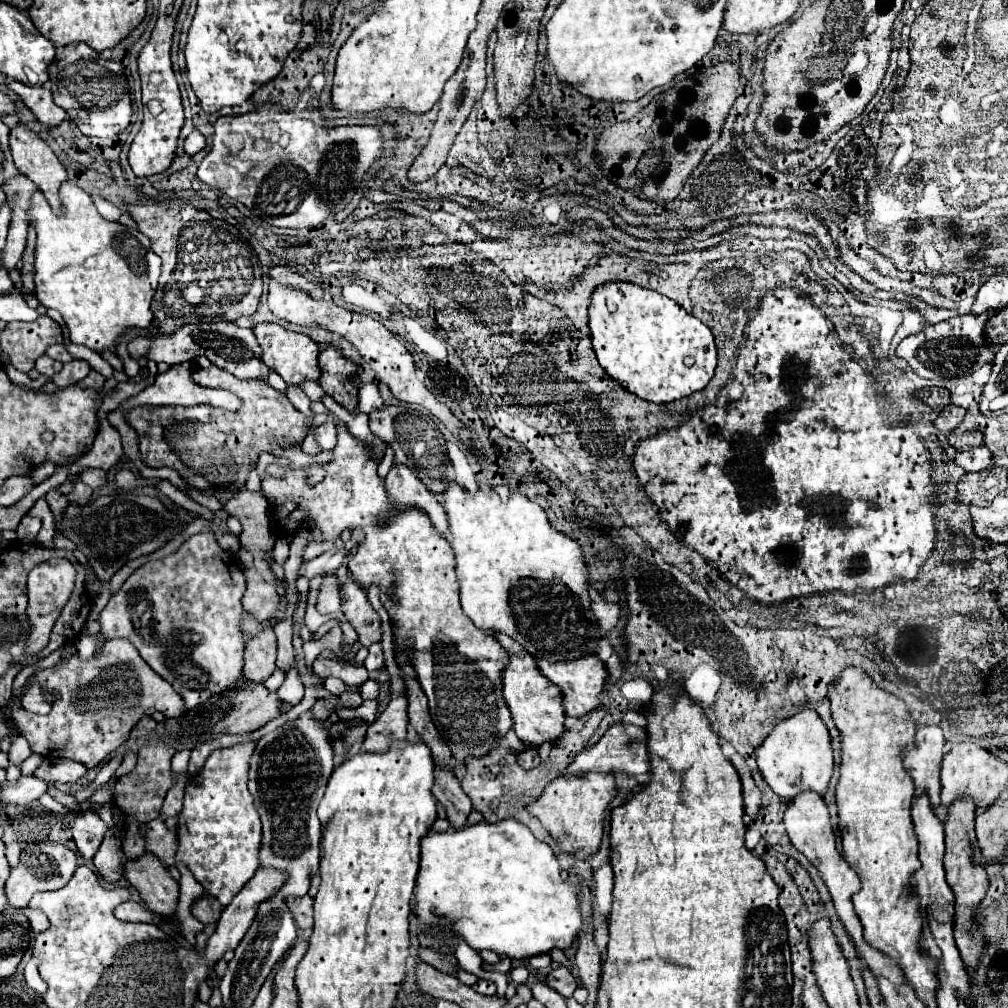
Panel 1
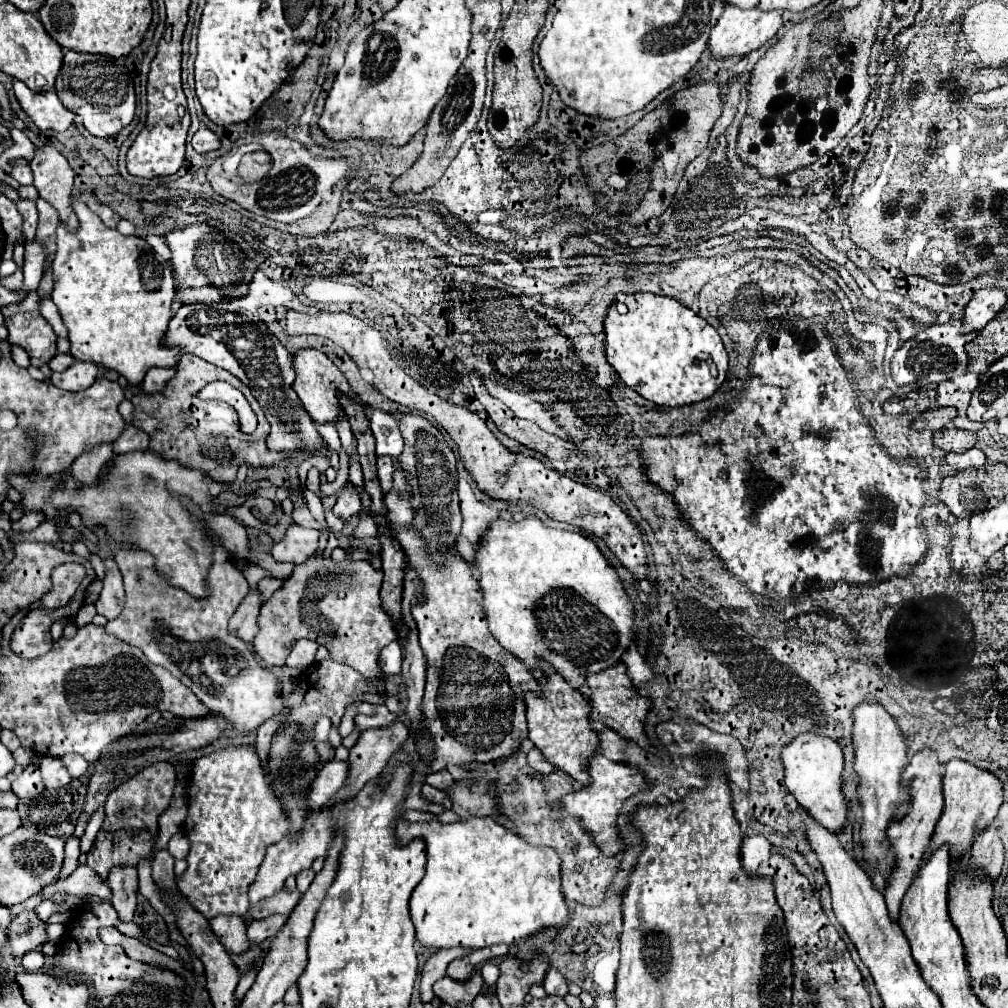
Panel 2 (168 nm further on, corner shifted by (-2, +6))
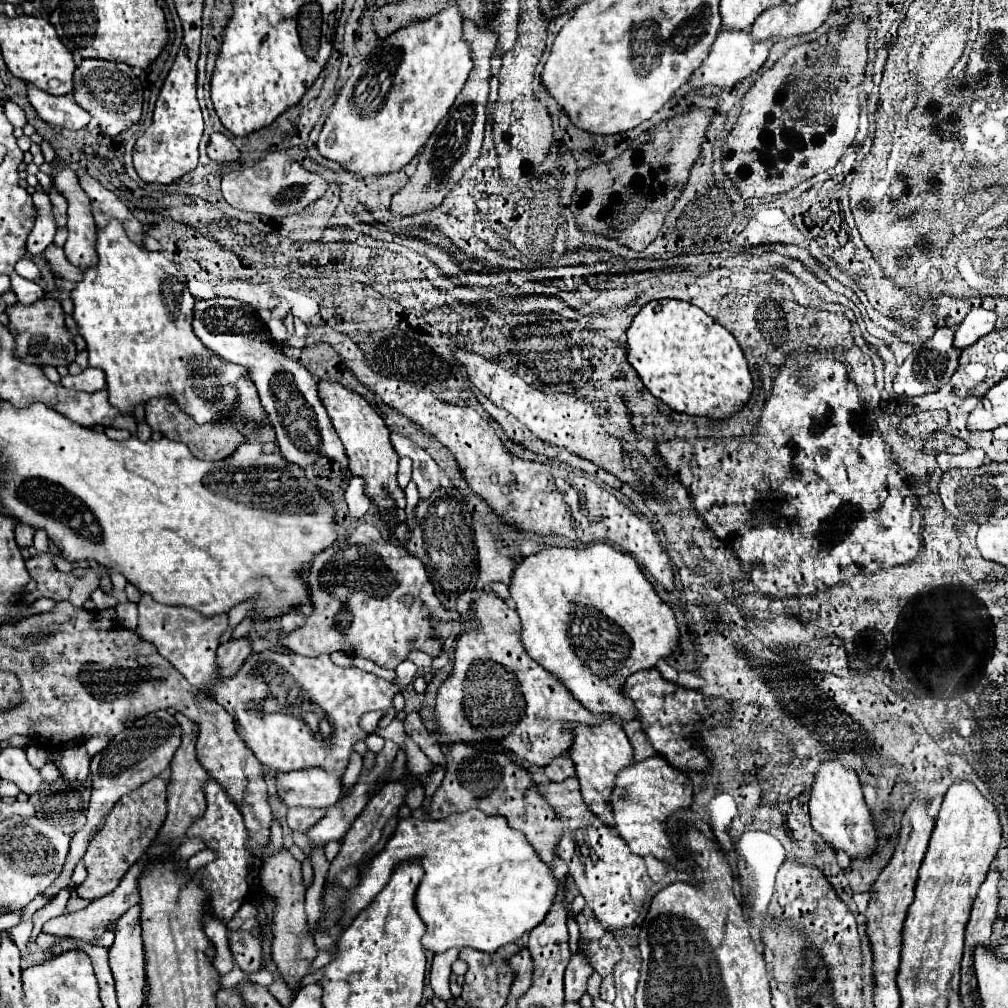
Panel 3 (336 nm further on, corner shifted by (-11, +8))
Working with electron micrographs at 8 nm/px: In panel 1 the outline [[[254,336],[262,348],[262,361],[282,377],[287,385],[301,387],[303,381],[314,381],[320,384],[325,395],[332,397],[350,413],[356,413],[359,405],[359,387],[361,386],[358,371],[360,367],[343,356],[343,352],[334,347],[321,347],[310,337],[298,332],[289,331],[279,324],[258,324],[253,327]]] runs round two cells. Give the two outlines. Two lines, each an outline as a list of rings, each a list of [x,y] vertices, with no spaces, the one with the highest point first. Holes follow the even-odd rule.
[[[258,324],[253,327],[254,336],[262,348],[262,361],[270,369],[282,377],[287,385],[301,387],[303,381],[318,382],[321,376],[319,369],[319,355],[322,347],[310,337],[298,332],[289,331],[279,324]]]
[[[322,347],[319,355],[321,376],[317,383],[325,395],[332,397],[350,413],[356,413],[359,405],[359,387],[361,386],[358,371],[360,367],[343,356],[343,352],[334,347]]]

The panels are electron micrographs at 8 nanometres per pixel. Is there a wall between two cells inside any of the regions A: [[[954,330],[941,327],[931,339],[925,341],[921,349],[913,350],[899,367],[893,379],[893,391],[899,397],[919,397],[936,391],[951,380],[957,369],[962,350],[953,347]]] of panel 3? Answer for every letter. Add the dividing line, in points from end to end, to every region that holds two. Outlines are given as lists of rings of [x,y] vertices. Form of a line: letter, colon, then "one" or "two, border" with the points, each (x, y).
A: one

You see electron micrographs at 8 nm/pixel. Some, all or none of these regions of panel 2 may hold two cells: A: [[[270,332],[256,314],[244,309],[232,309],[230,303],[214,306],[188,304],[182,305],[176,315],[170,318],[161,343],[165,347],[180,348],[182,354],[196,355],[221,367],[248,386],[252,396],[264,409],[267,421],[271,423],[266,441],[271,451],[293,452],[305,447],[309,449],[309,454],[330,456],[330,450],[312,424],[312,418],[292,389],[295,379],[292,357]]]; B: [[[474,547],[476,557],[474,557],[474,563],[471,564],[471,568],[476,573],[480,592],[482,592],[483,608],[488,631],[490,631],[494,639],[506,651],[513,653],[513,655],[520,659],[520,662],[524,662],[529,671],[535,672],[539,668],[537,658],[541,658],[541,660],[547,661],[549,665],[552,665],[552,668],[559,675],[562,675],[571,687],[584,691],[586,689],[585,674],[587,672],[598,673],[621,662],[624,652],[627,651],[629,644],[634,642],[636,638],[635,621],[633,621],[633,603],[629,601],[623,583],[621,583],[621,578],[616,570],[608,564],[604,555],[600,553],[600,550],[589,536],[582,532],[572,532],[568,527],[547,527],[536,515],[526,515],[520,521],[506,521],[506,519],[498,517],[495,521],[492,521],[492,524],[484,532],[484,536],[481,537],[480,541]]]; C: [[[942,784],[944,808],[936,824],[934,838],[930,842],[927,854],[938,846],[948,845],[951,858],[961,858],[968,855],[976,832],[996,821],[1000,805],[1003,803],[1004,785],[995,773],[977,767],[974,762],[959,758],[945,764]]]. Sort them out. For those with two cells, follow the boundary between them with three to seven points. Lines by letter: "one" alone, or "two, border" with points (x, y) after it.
A: one
B: one
C: one

